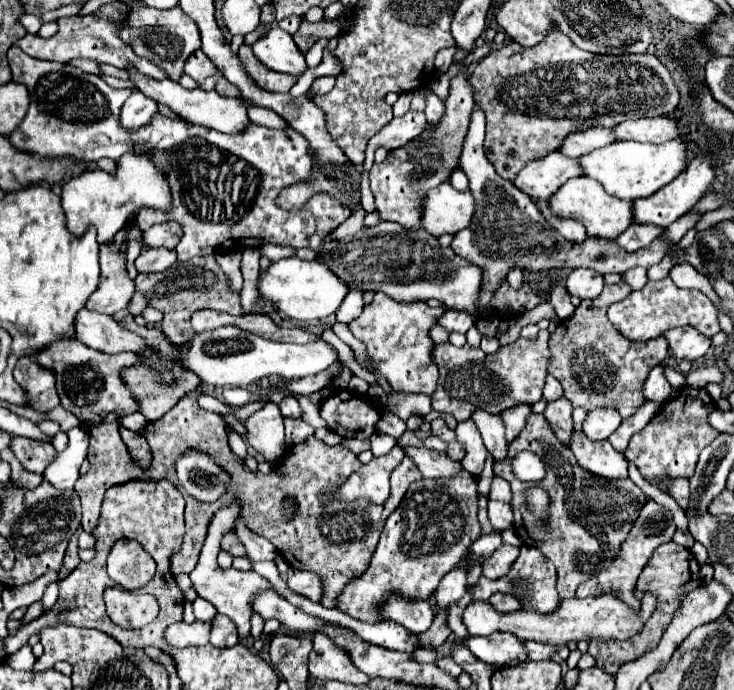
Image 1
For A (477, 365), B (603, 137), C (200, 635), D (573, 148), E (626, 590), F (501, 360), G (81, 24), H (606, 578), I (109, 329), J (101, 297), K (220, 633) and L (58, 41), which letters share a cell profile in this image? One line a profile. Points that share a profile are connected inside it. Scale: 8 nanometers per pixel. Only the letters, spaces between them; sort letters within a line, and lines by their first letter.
A F
B D
C
E H
G L
I
J
K

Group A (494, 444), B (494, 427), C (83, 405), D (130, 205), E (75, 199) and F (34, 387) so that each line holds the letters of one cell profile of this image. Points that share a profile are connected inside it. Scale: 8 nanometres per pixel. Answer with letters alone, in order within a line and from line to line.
A B
C
D E
F

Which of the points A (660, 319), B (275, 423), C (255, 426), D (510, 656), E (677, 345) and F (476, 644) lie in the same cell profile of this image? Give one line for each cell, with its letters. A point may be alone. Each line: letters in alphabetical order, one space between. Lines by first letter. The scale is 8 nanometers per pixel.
A
B C
D F
E

